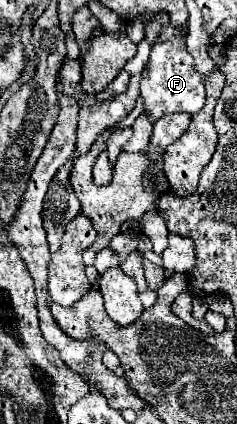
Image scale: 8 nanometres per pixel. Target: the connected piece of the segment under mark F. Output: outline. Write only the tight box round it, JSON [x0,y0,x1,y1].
[140,31,206,123]

